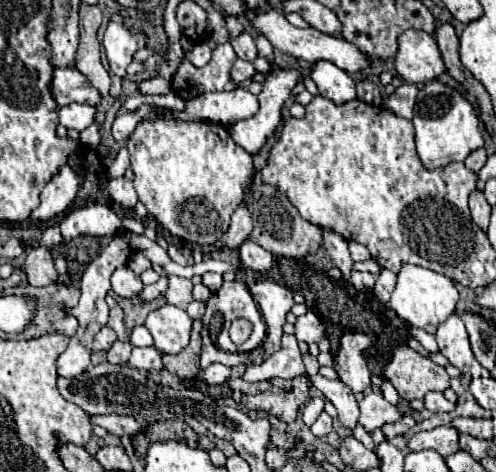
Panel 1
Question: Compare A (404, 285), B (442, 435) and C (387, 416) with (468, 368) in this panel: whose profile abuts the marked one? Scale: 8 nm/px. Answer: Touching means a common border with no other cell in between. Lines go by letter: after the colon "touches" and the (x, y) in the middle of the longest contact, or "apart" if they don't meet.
A: touches (443, 322)
B: apart
C: apart

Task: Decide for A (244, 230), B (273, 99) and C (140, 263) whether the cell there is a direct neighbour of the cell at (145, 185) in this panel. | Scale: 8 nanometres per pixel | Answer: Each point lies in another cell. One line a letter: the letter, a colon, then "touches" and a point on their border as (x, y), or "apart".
A: touches (229, 222)
B: touches (239, 144)
C: apart

